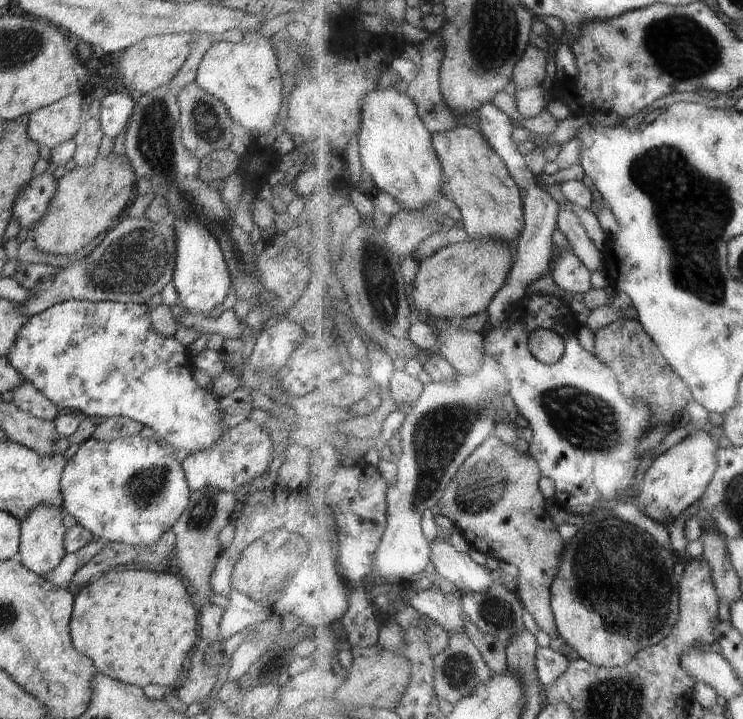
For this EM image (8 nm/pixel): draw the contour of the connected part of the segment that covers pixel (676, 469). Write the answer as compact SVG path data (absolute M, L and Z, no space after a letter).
M702 429L657 458L641 481L640 495L636 498L639 507L657 521L668 524L700 498L704 498L720 468L720 439Z

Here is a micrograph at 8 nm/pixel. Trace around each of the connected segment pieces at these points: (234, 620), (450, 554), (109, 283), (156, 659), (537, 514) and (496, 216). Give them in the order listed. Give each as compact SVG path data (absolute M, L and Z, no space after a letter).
M232 591L229 603L223 610L219 624L219 636L224 643L234 634L249 630L254 625L271 618L272 612L268 607L255 603L251 598L238 591Z
M436 538L432 543L434 570L468 593L487 591L494 580L490 570L478 564L467 552L458 550L449 538Z
M124 217L106 232L98 246L88 251L85 257L43 278L28 290L29 297L25 301L16 304L19 304L25 317L40 314L70 299L91 303L114 301L144 304L171 282L174 265L175 232L169 219L155 223L144 217Z
M110 570L98 576L87 585L74 590L74 602L71 619L69 620L69 631L73 647L95 664L98 672L107 677L140 687L143 689L147 684L168 686L173 689L183 680L183 660L186 655L190 655L192 648L198 643L196 640L196 615L199 611L195 602L195 597L191 597L186 592L185 584L175 575L167 572L136 570Z
M494 434L465 462L454 477L453 484L449 486L439 507L442 514L450 517L460 528L470 546L488 556L494 556L500 561L510 562L519 567L517 593L525 608L538 622L539 628L553 637L560 635L553 609L553 584L561 573L568 542L564 540L560 526L554 524L552 516L548 513L549 502L540 490L542 477L541 464L530 451L521 452L515 443L504 442L498 434Z
M470 125L433 133L433 143L443 164L443 191L462 210L463 224L470 238L490 235L516 241L526 226L525 200L505 158L480 130Z

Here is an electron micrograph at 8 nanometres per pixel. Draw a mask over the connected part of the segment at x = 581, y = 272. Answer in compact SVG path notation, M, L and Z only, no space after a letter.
M557 249L552 276L557 284L568 292L587 294L592 286L592 270L572 249L562 251Z

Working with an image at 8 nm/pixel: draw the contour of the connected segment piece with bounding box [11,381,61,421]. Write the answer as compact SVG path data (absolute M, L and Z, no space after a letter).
M22 381L12 389L12 403L36 418L53 421L61 410L48 400L30 381Z

